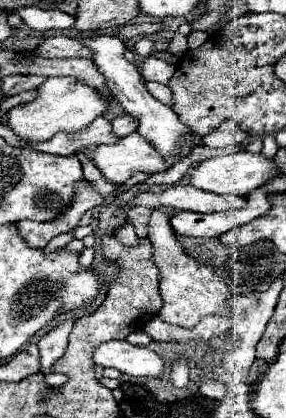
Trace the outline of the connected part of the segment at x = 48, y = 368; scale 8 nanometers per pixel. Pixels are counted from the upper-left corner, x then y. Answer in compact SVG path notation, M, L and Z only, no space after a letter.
M65 321L57 329L49 331L47 335L43 335L39 339L37 345L39 345L39 353L41 353L41 373L43 375L51 373L55 361L63 357L63 353L67 349L67 339L69 339L71 327L73 327L73 323Z

